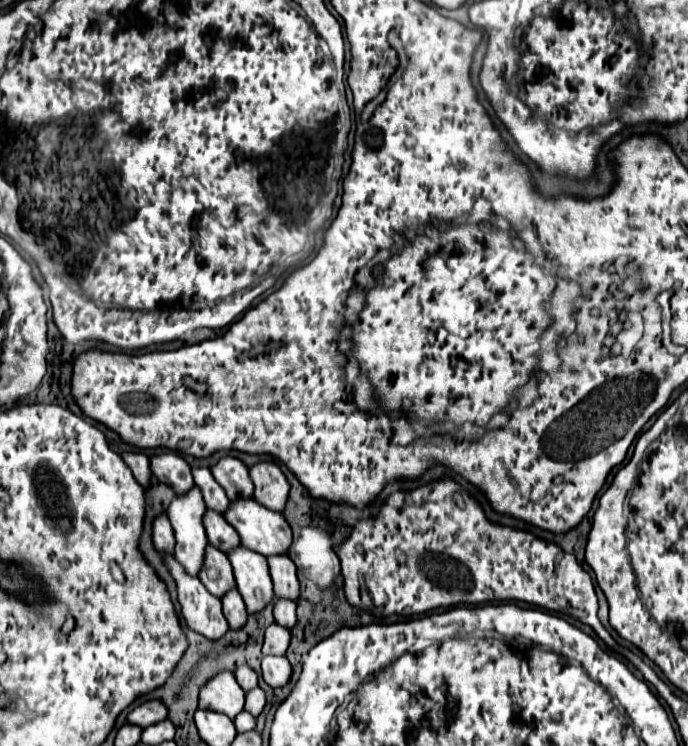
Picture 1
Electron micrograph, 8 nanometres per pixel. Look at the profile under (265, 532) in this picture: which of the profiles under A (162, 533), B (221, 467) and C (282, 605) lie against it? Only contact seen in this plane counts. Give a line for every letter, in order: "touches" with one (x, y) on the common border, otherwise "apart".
A: apart
B: touches (241, 496)
C: apart

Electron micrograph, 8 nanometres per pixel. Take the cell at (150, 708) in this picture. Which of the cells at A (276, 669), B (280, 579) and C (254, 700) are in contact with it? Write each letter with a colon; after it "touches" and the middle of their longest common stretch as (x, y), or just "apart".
A: apart
B: apart
C: apart

